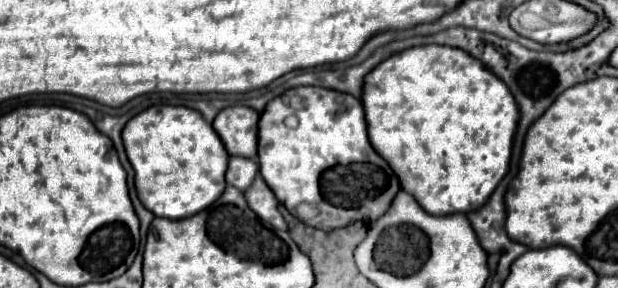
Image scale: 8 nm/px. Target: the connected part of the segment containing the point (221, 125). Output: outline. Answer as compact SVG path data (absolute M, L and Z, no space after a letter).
M235 105L221 109L211 125L221 137L229 155L251 159L257 155L257 123L259 113L255 109Z

